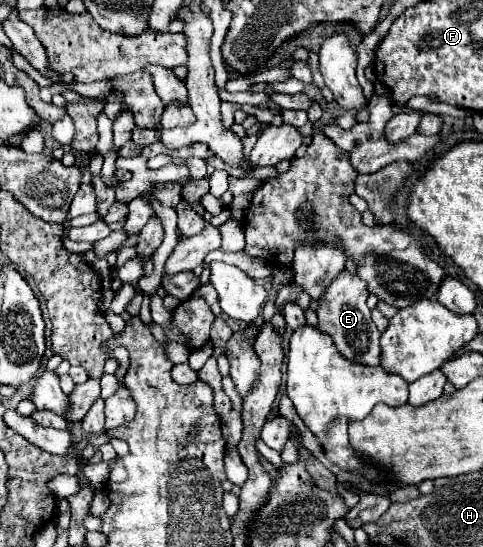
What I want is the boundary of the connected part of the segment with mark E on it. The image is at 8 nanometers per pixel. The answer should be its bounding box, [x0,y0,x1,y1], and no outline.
[318,271,380,365]

